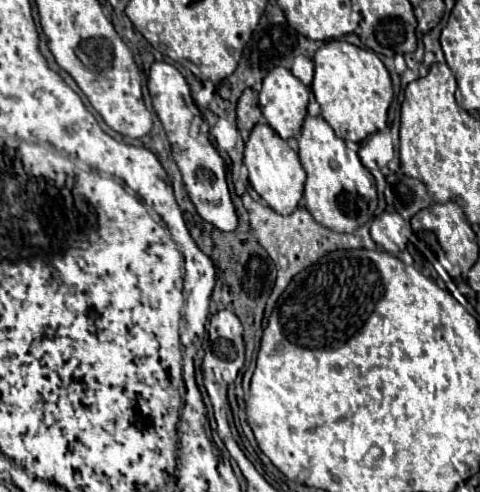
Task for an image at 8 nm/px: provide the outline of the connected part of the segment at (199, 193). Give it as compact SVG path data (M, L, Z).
M155 62L151 66L147 86L149 86L155 114L159 116L159 120L165 128L167 140L171 142L173 158L181 170L185 188L189 192L193 206L197 208L197 214L205 222L219 228L221 232L235 230L237 214L235 214L235 206L231 202L231 194L227 188L225 162L223 162L219 150L215 148L215 144L209 140L209 124L205 122L203 114L195 106L191 92L189 92L189 84L185 82L185 78L181 76L181 72L175 66L171 66L167 62Z

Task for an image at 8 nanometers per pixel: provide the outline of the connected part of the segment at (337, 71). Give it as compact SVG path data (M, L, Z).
M329 40L315 52L313 62L313 96L321 106L321 116L333 126L339 138L359 144L369 134L385 130L387 108L393 100L393 88L389 72L375 52L353 46L345 40Z

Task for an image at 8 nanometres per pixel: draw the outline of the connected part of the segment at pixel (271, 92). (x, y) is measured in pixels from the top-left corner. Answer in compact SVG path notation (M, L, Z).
M273 68L265 80L263 80L263 88L259 92L259 108L263 112L263 118L267 120L267 124L283 138L297 138L301 134L301 126L303 120L307 116L307 104L309 104L309 88L297 80L287 68Z

